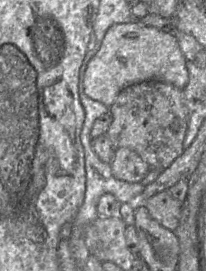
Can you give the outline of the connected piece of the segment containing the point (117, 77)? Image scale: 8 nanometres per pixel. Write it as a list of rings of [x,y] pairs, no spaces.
[[[133,20],[114,24],[108,29],[99,50],[87,64],[83,88],[87,96],[109,108],[118,94],[128,86],[157,80],[183,90],[188,83],[188,76],[186,58],[176,37]]]

